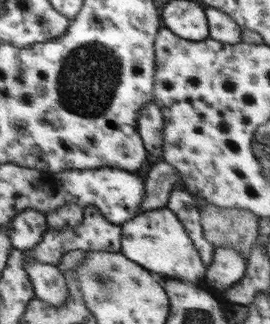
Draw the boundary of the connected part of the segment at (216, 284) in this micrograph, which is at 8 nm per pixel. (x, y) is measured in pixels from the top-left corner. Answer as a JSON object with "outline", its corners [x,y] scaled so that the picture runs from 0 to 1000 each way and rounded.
{"outline":[[[800,765],[796,802],[767,830],[759,864],[774,886],[841,898],[852,886],[893,870],[915,840],[915,799],[893,790],[870,765]]]}

